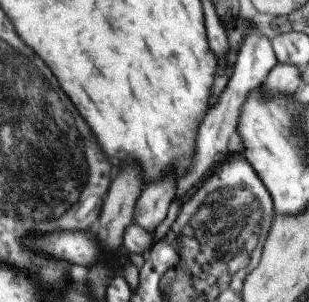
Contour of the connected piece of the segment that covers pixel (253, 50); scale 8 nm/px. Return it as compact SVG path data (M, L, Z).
M247 20L247 22L249 23L249 29L245 30L243 42L239 45L233 65L232 77L226 84L226 89L222 91L218 103L214 107L210 107L210 111L206 111L206 123L202 123L202 135L198 135L198 159L194 159L194 167L190 167L190 175L182 175L178 179L176 197L184 197L186 193L190 193L200 183L200 179L210 171L212 163L228 147L230 135L232 133L235 135L236 133L240 106L246 99L248 92L256 86L260 86L268 72L278 62L268 39L256 30L251 20Z

